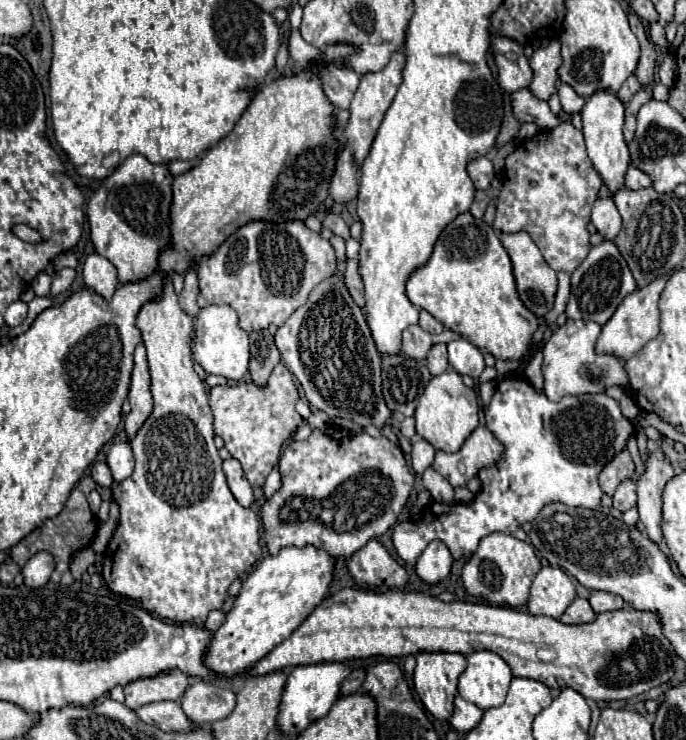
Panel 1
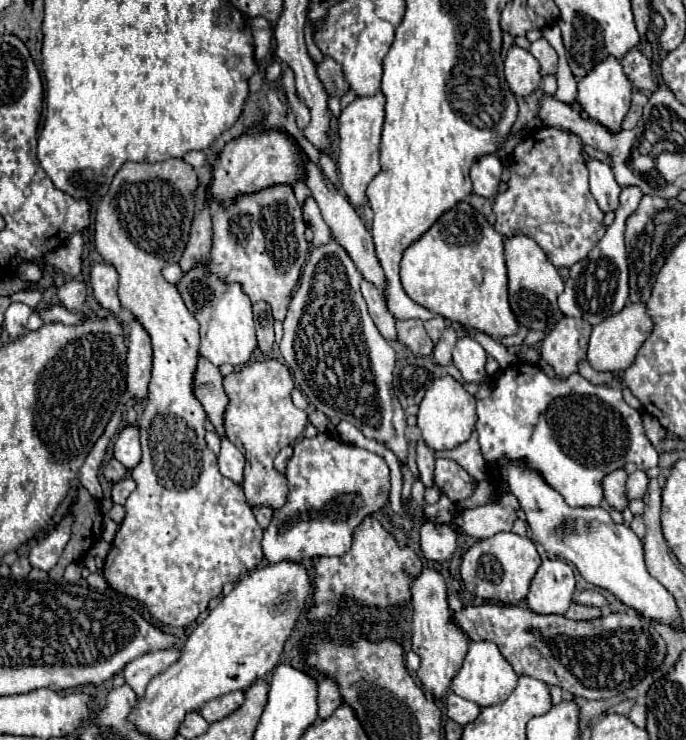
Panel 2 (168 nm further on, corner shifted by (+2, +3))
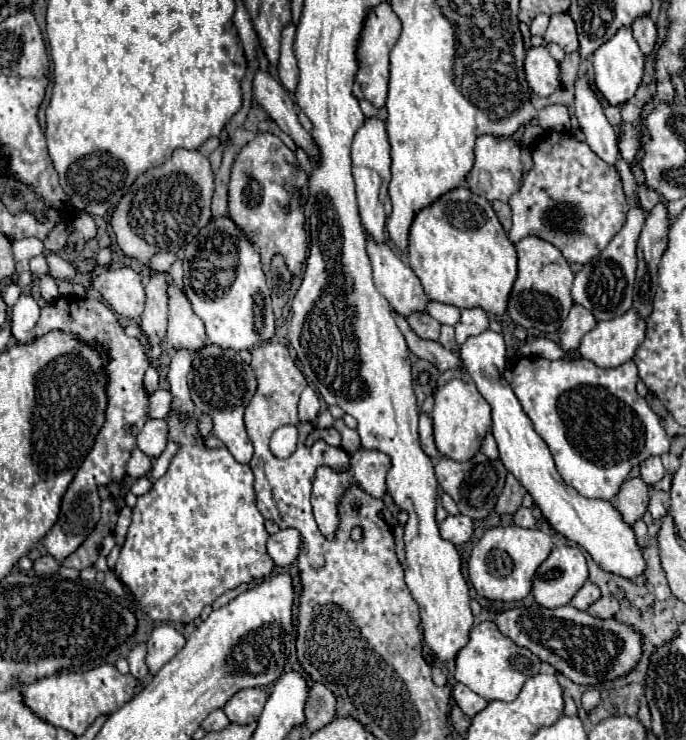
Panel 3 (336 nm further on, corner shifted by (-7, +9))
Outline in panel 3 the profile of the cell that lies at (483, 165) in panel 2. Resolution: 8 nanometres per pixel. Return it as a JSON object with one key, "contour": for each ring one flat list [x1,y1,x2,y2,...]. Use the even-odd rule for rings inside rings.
{"contour":[[483,134,475,142,475,164,467,174,467,186,473,194,487,198,489,202,499,200,507,202,519,188,523,180,523,164,521,164,521,144,515,138,491,136]]}

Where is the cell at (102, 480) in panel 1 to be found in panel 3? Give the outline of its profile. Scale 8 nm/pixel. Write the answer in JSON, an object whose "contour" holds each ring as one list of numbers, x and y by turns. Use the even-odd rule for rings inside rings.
{"contour":[[141,452,141,454,131,454,131,460,129,460,129,464,127,464,127,474,129,474,133,480,137,480,137,478,141,478,141,476,147,476,147,474,151,472,151,464,153,464,153,460,151,460,145,452]]}

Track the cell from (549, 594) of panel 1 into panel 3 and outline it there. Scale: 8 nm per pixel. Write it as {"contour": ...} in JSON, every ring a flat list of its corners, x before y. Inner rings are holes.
{"contour":[[555,546,533,578,533,598,543,608,569,604,587,580,587,560,577,546]]}

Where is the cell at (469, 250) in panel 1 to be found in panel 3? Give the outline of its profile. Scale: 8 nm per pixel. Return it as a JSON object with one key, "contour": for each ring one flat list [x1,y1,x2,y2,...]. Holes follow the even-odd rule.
{"contour":[[457,186,419,210,409,228,409,266,421,280,429,300,457,308,481,306,489,314,503,314,517,278,517,252,497,220,487,198]]}

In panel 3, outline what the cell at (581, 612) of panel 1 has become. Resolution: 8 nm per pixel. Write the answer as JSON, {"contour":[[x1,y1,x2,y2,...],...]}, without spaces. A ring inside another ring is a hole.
{"contour":[[599,598,597,602,593,602,593,606,589,606,589,614,595,618,613,618,619,610,619,602,615,598]]}

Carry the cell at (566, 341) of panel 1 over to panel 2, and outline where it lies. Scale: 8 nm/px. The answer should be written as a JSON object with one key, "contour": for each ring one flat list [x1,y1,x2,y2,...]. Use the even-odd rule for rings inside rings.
{"contour":[[564,316,558,320,556,328,546,334,540,354,542,360,552,366,554,376,564,380,564,376,578,372,578,364,586,360,590,332,592,326,586,320]]}

